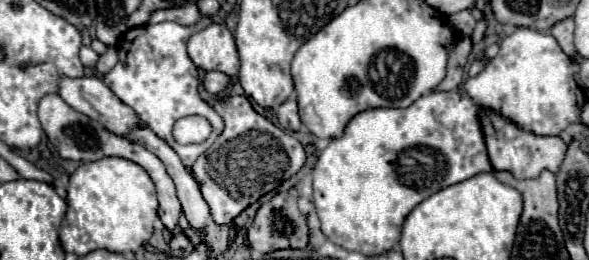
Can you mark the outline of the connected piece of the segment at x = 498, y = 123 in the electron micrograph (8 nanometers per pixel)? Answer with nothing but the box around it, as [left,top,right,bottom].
[481,111,567,179]

